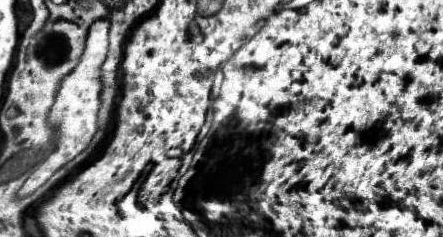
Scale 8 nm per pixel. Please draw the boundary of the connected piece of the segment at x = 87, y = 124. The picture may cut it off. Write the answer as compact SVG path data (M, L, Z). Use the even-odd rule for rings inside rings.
M98 20L90 28L90 34L86 40L86 50L84 50L80 64L76 66L76 70L70 76L64 78L60 92L56 96L54 108L48 118L58 128L58 134L60 134L58 148L44 162L40 162L36 166L34 174L24 184L24 188L20 188L18 196L28 196L36 188L40 188L58 168L62 168L66 162L70 162L74 156L78 156L92 140L92 136L96 132L96 122L90 122L90 118L96 118L96 112L100 108L100 66L106 58L106 52L108 52L108 20Z

